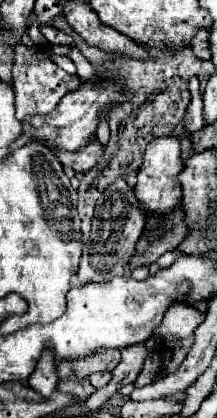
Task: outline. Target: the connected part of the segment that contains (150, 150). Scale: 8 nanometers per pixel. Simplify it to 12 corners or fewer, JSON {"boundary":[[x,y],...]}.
{"boundary":[[180,141],[146,147],[134,187],[146,211],[170,213],[182,197]]}

